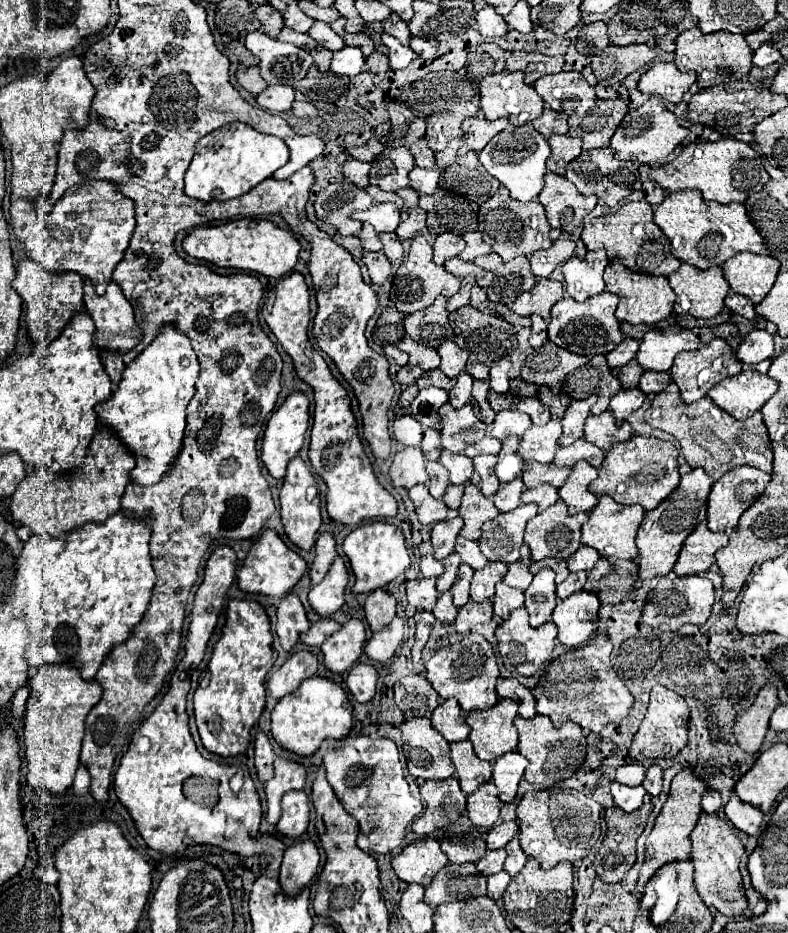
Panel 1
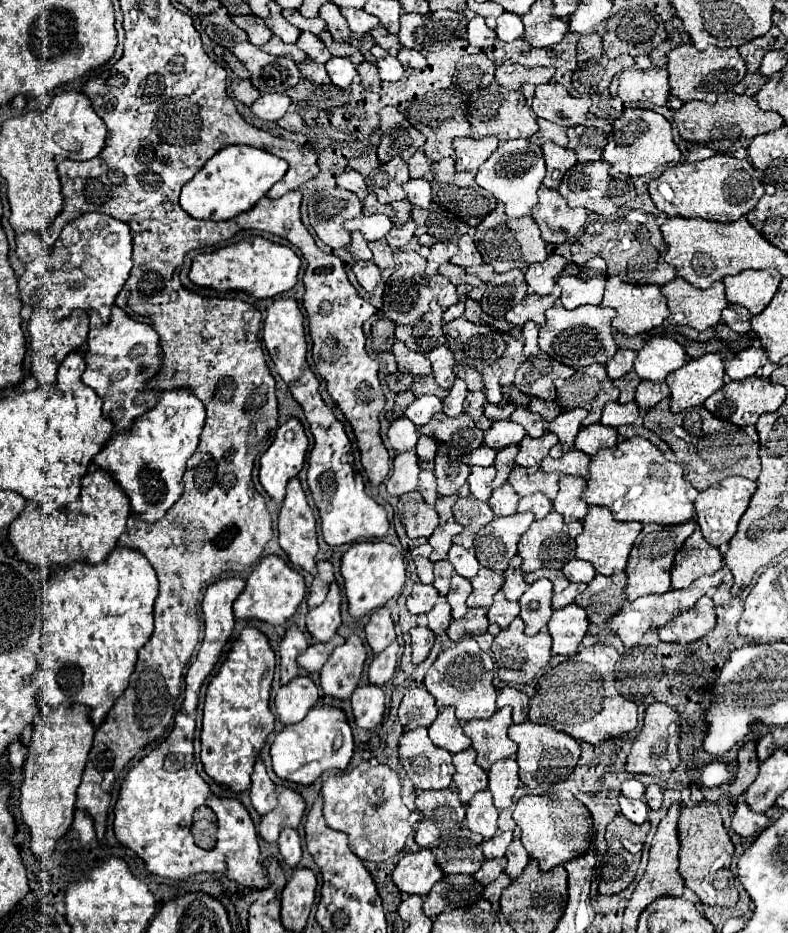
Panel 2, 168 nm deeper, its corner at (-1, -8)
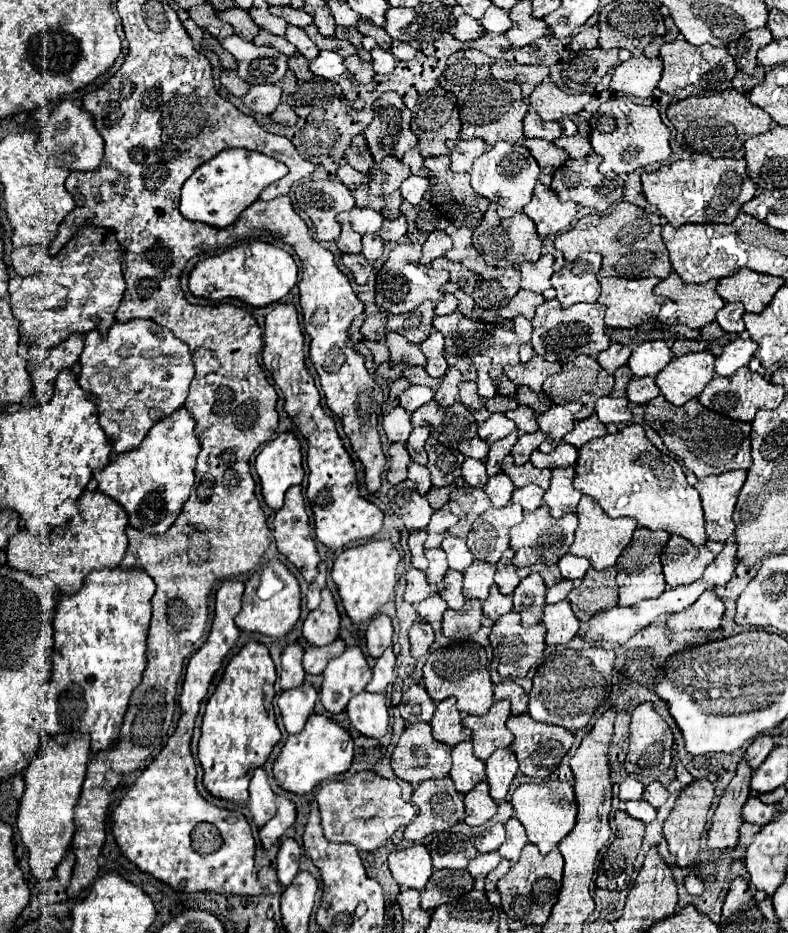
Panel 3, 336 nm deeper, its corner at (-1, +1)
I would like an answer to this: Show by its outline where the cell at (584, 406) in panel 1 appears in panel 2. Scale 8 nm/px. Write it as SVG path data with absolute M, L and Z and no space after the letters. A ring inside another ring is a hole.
M571 409L571 411L563 411L559 413L551 423L549 423L549 433L559 437L559 445L551 449L551 457L561 457L563 453L573 449L575 437L581 429L581 421L587 417L585 409Z

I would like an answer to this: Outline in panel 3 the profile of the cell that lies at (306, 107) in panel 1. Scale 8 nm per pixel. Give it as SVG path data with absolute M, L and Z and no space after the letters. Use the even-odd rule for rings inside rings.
M279 104L277 108L275 108L275 112L271 114L271 118L275 120L275 122L279 122L279 124L285 124L285 126L293 126L299 118L297 118L297 114L293 112L293 108L289 106L289 104Z

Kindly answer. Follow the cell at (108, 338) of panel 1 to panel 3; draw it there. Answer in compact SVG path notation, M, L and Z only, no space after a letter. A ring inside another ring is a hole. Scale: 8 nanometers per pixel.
M141 318L115 322L105 336L93 328L85 338L79 364L79 384L97 396L99 424L105 428L109 440L113 440L113 452L135 448L161 416L185 404L189 384L195 376L187 344L157 322Z

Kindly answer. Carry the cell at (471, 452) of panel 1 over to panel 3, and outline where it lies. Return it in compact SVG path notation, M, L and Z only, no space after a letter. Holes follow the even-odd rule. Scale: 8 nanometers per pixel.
M473 438L473 440L463 442L463 444L459 446L459 450L461 450L463 456L483 460L483 458L487 458L487 454L489 454L489 444L487 444L485 440L481 440L481 438Z

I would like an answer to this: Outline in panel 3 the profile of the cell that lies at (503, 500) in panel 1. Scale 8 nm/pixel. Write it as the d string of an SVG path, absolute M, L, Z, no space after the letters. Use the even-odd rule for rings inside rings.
M497 474L497 476L491 476L487 486L485 486L485 492L491 500L491 504L495 508L501 508L501 506L507 506L509 500L511 500L511 494L513 494L515 486L513 482L505 476L505 474Z

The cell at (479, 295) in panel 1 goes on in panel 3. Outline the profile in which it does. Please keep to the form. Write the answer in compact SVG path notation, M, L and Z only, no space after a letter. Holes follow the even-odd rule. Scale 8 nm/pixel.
M457 290L455 296L457 296L457 300L459 300L459 310L461 310L467 318L471 318L471 312L473 312L473 306L475 306L473 298L471 298L469 294L465 294L463 290Z

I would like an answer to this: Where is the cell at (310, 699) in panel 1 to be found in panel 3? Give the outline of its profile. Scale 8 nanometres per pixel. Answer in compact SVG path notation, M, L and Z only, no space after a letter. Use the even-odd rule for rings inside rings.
M311 714L305 728L297 734L291 734L283 744L279 756L275 758L273 762L275 780L283 790L289 790L293 794L311 792L319 782L349 770L353 760L353 744L343 744L347 740L351 740L349 732L335 720L331 720L325 714Z

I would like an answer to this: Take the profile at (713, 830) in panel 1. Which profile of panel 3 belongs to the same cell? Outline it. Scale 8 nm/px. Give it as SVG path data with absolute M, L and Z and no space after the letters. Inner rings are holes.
M699 778L695 782L691 782L689 786L685 786L669 814L669 818L663 824L663 834L665 840L669 844L669 852L675 858L675 864L679 868L693 868L693 864L699 864L699 852L701 852L701 834L705 830L707 824L707 812L711 808L711 802L715 798L715 788L709 780Z

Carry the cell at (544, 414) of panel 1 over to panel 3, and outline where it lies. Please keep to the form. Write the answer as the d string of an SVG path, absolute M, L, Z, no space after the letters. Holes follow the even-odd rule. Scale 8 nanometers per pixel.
M521 404L519 408L515 408L515 410L505 412L505 416L511 418L511 420L517 424L517 428L523 430L523 432L537 432L537 430L539 430L537 414L535 414L531 408L523 406L523 404Z

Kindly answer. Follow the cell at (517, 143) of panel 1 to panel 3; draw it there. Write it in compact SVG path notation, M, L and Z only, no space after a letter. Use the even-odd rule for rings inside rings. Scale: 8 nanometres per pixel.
M497 142L493 148L489 148L485 154L481 154L471 168L471 186L479 196L489 198L491 202L497 202L497 210L501 218L509 218L515 212L521 212L531 196L533 196L533 188L537 184L537 176L539 176L539 166L535 162L535 158L531 156L529 148L525 148L519 142Z

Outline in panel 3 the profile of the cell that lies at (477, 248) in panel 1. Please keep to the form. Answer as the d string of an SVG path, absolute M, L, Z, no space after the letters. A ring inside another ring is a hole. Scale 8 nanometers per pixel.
M457 228L453 234L451 234L451 238L453 238L453 248L451 250L447 250L447 258L449 260L453 260L453 262L461 262L461 260L465 260L465 258L477 258L479 256L479 252L475 250L475 246L473 246L473 242L471 242L471 234L473 234L473 230L471 228Z

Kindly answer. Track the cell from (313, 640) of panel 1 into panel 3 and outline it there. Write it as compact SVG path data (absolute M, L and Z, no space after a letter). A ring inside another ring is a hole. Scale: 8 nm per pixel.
M337 638L331 644L325 644L325 646L311 646L311 648L305 650L303 668L309 674L321 674L325 670L325 666L329 664L329 660L339 656L341 652L345 652L343 638Z

